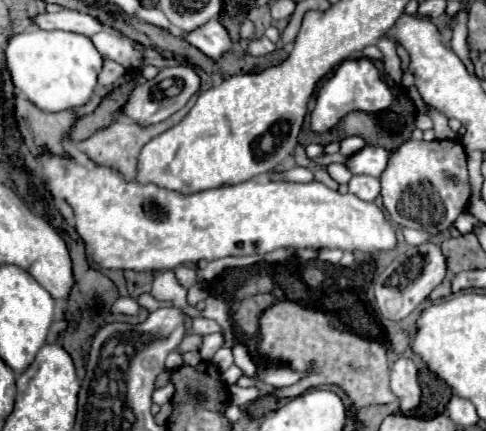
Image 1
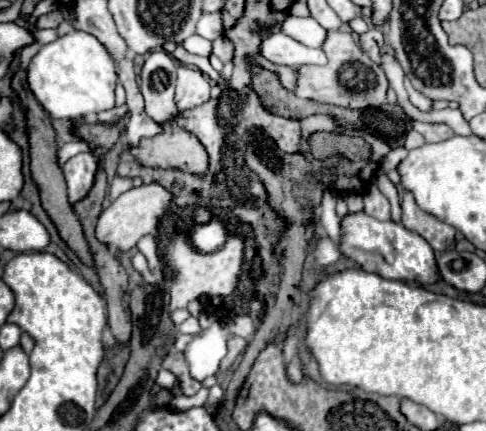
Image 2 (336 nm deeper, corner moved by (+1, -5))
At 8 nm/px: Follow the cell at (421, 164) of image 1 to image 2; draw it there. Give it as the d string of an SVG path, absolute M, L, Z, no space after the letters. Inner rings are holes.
M405 192L403 200L401 200L401 208L403 208L401 224L411 232L419 232L433 246L433 250L443 252L453 244L455 228L435 220L435 216L427 214L427 212L423 212L415 204L415 198L409 192Z

